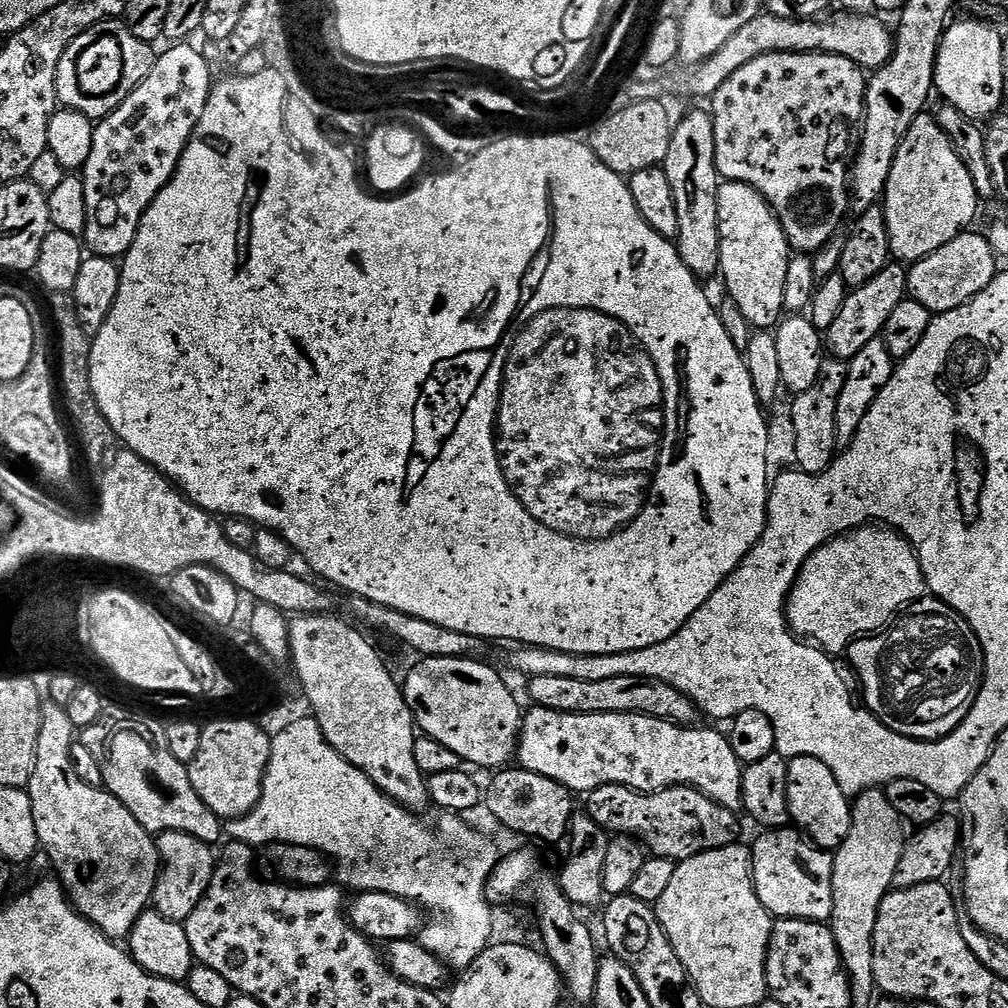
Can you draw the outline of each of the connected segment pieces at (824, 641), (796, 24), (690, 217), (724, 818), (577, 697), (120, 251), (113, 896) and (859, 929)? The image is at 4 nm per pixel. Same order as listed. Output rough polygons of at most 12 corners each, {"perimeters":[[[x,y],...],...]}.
{"perimeters":[[[865,525],[804,563],[787,627],[838,656],[927,597],[911,541]],[[844,12],[750,18],[691,69],[688,92],[711,98],[746,62],[829,52],[865,70],[892,59],[894,32]],[[711,111],[672,130],[662,165],[678,206],[677,252],[697,277],[720,267]],[[607,784],[586,812],[653,857],[737,843],[737,813],[698,788]],[[533,676],[538,708],[574,714],[638,712],[697,723],[698,708],[661,680],[590,682]],[[188,42],[96,124],[82,169],[95,255],[128,253],[214,75]],[[45,703],[27,792],[72,902],[120,942],[152,904],[160,854],[71,760]],[[887,791],[859,793],[830,927],[857,1005],[906,847]]]}

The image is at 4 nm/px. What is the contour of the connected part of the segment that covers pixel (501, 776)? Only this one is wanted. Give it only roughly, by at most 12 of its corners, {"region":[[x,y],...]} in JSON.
{"region":[[497,771],[486,808],[520,836],[558,845],[574,815],[566,786]]}

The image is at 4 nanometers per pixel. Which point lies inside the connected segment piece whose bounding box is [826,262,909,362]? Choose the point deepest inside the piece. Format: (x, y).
(866, 310)

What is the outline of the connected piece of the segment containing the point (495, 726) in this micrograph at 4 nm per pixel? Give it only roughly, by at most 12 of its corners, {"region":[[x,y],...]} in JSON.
{"region":[[480,658],[417,659],[416,727],[500,770],[525,713]]}

